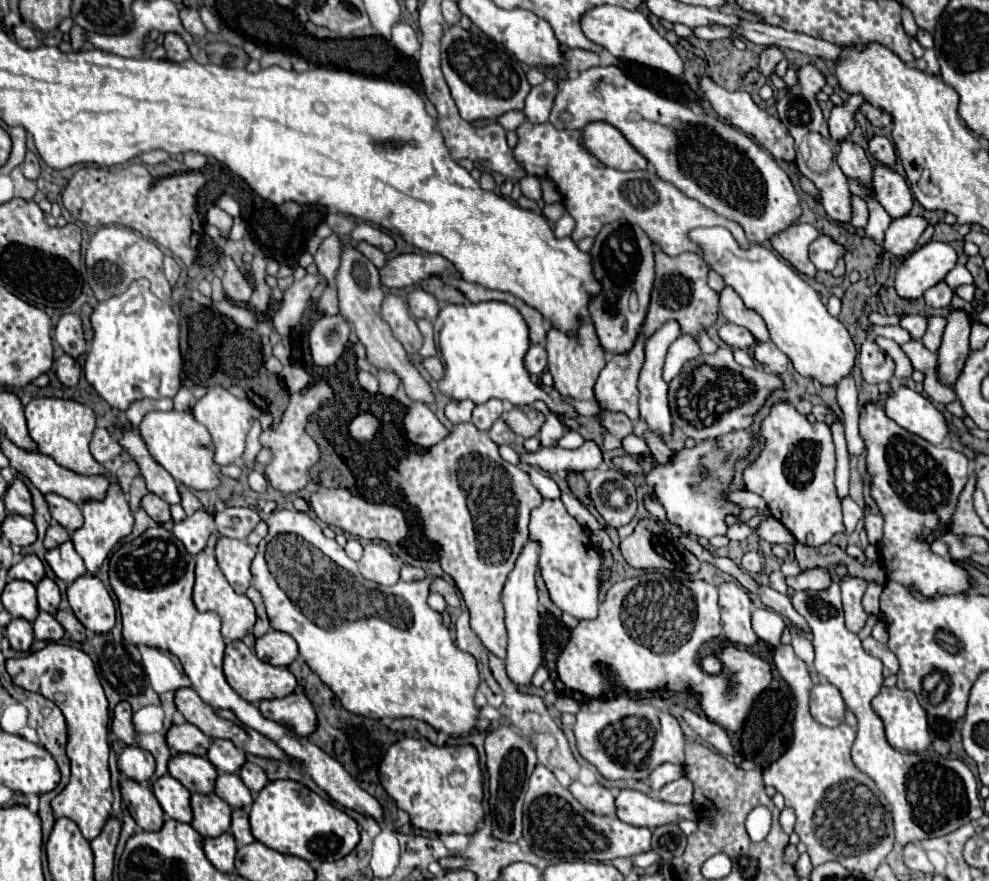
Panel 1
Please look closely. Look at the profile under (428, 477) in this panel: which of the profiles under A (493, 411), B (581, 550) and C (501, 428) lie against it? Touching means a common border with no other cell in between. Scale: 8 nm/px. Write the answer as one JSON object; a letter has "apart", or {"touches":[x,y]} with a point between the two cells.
{"A":{"touches":[477,428]},"B":{"touches":[529,517]},"C":{"touches":[492,439]}}

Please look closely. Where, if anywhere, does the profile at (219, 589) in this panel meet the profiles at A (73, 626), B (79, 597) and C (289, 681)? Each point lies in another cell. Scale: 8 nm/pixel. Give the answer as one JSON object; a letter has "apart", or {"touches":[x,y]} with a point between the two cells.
{"A":"apart","B":"apart","C":{"touches":[233,639]}}

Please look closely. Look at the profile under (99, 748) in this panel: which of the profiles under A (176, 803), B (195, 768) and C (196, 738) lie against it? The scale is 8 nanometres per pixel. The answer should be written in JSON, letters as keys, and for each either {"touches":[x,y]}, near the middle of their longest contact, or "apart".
{"A":"apart","B":"apart","C":"apart"}

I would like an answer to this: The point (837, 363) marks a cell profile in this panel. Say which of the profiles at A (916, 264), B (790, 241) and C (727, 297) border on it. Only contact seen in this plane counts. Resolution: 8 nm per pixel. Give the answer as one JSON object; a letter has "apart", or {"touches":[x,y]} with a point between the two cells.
{"A":"apart","B":{"touches":[785,259]},"C":{"touches":[750,308]}}

